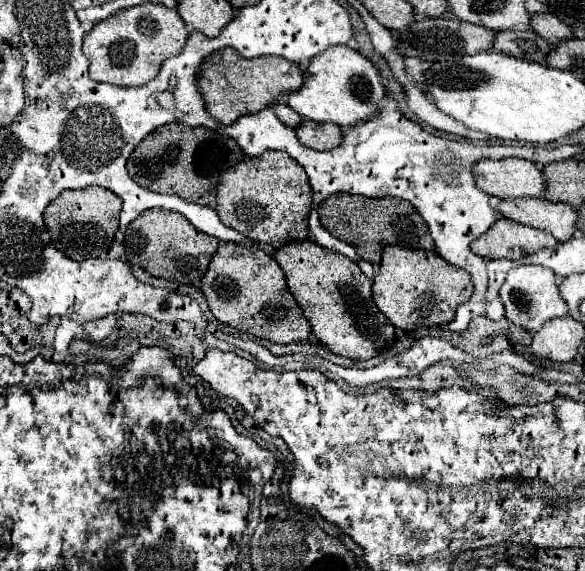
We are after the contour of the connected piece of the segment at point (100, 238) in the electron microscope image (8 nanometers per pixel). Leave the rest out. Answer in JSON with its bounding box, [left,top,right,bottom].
[43,187,121,261]

